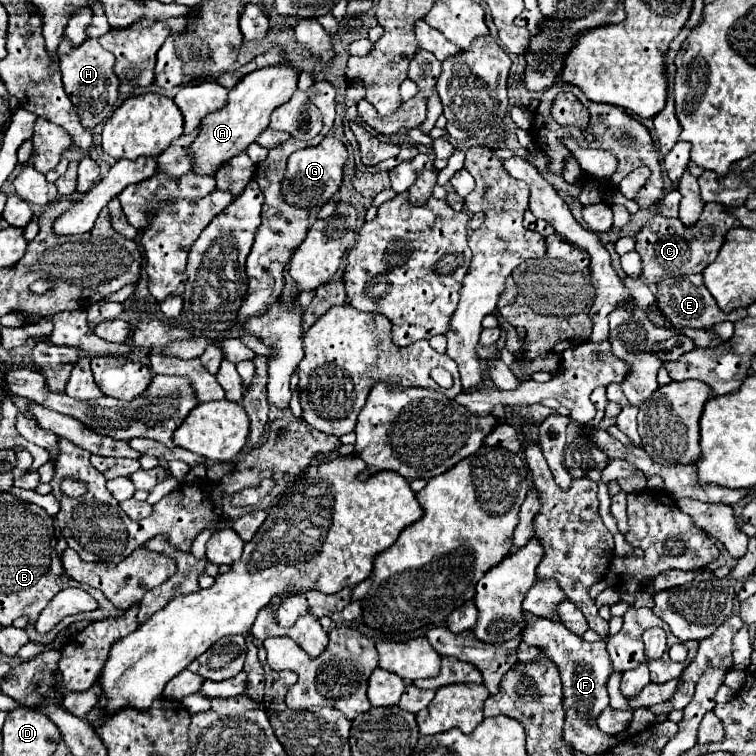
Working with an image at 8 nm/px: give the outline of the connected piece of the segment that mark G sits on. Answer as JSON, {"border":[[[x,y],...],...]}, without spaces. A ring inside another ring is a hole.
{"border":[[[326,135],[316,147],[306,147],[290,155],[286,179],[282,183],[282,195],[290,205],[322,207],[342,183],[342,167],[346,163],[346,145],[332,135]]]}

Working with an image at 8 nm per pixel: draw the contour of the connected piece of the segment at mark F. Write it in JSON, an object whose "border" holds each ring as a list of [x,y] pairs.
{"border":[[[524,611],[524,619],[526,619],[526,625],[520,633],[522,639],[528,645],[534,645],[534,647],[546,651],[546,655],[556,663],[560,677],[562,677],[564,711],[566,711],[564,735],[562,735],[564,741],[568,741],[568,745],[574,751],[582,751],[584,755],[606,753],[608,749],[612,749],[618,743],[616,737],[606,737],[606,733],[602,733],[596,725],[598,713],[602,713],[602,709],[608,707],[606,681],[614,671],[610,665],[610,657],[606,653],[606,643],[604,641],[588,643],[582,637],[570,633],[562,623],[554,623],[550,619],[536,617],[528,611]]]}

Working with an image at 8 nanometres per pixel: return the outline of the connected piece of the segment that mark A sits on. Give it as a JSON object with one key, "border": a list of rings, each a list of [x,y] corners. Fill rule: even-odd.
{"border":[[[278,63],[270,67],[256,69],[242,77],[230,91],[226,107],[206,115],[200,125],[198,139],[190,145],[190,153],[194,155],[194,171],[198,173],[216,173],[216,169],[232,159],[234,155],[246,151],[250,143],[256,141],[260,131],[264,131],[270,123],[270,113],[286,103],[296,91],[300,69],[294,63]]]}

